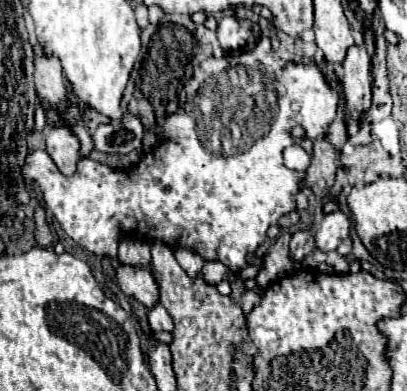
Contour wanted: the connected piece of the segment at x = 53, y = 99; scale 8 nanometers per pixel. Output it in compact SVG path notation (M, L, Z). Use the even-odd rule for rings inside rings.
M39 44L35 50L35 86L37 94L45 100L51 110L59 110L67 100L67 82L57 58L47 58Z

